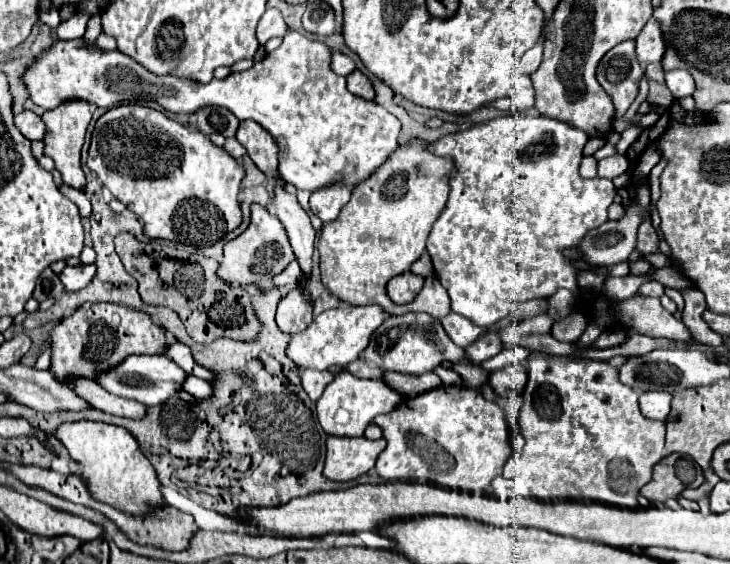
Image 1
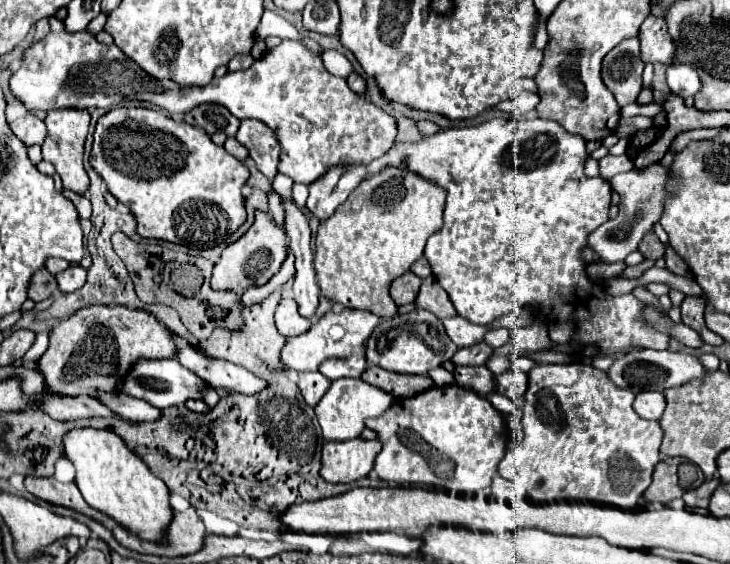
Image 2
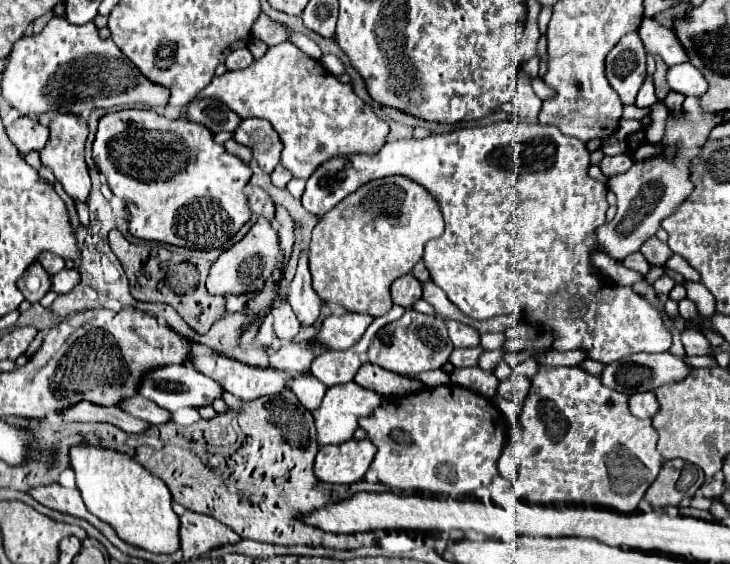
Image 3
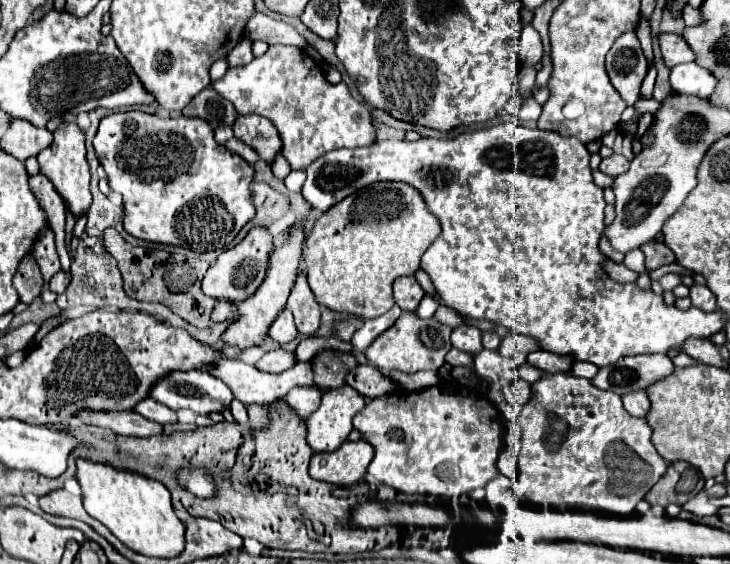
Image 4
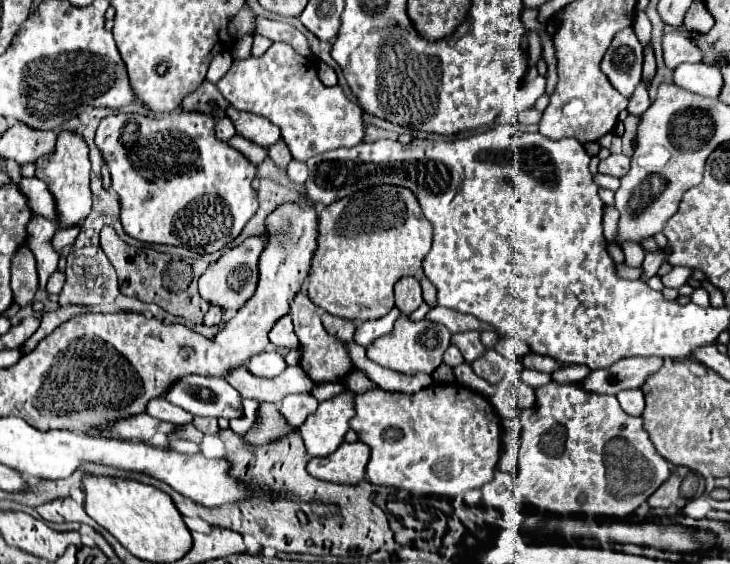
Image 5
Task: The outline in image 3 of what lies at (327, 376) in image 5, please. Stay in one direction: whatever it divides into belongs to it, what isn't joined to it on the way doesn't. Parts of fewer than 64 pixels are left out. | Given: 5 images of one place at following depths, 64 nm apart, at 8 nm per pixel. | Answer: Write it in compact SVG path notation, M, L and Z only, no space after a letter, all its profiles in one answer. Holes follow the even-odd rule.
M308 250L300 252L296 276L290 284L288 300L290 300L294 314L302 322L302 326L310 326L316 322L316 318L320 314L322 300L318 298L316 290L312 290L312 278L310 278L310 268L308 268Z

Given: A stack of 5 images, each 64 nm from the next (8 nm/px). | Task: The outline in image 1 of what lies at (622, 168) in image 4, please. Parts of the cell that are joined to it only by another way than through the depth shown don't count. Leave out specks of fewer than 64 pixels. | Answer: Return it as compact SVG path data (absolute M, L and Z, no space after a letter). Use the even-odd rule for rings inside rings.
M622 154L610 156L610 158L602 158L602 160L598 162L598 176L600 176L600 178L612 180L612 178L624 174L626 170L628 170L628 160L626 160L626 156L622 156Z

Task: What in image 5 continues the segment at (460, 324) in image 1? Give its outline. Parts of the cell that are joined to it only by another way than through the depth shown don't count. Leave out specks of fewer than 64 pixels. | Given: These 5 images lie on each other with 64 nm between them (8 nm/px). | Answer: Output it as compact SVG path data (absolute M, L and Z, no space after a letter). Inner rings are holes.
M468 330L468 332L454 334L452 344L460 348L460 352L462 352L462 356L466 358L468 364L472 364L476 358L480 358L482 352L486 350L480 342L480 332L478 330Z

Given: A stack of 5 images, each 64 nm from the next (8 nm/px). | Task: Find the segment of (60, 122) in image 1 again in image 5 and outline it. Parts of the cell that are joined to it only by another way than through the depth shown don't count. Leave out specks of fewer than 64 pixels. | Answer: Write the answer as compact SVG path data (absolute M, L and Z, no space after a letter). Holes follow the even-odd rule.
M64 130L58 134L54 154L46 154L46 158L38 158L36 176L48 184L50 192L56 198L56 208L58 208L58 216L60 216L58 226L72 226L76 222L82 222L90 214L92 194L90 194L88 146L78 132Z

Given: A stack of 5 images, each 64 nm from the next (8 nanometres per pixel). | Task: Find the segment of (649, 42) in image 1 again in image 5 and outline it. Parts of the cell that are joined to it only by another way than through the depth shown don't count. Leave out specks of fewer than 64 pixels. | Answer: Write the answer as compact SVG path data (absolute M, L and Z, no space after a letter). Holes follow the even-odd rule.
M680 32L664 34L662 50L664 50L664 62L672 70L682 62L700 62L702 60L700 50L690 42L690 38L686 34L680 34Z

